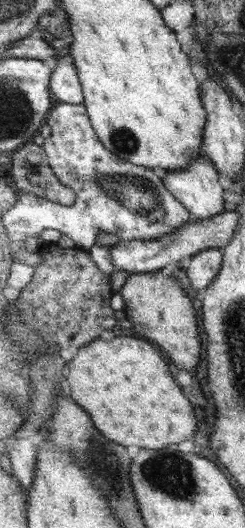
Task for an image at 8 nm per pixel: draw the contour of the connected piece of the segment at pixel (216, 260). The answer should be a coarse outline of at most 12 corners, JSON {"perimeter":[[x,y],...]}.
{"perimeter":[[222,249],[190,258],[186,269],[195,290],[207,288],[222,268]]}

